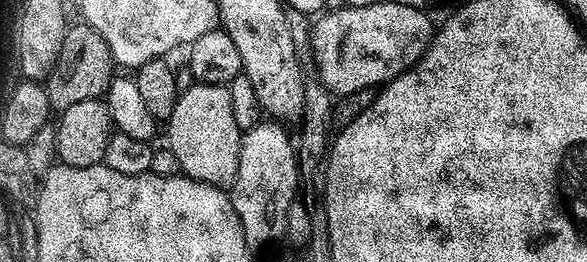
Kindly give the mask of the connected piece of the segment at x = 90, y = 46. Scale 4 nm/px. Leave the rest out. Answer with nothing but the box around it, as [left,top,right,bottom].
[44,23,116,111]

